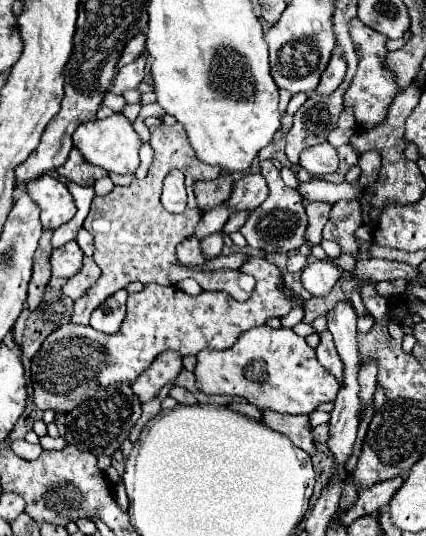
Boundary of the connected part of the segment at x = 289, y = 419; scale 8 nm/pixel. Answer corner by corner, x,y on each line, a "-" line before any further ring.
262,411
262,423
286,435
296,447
302,447
304,451
310,451
310,455
314,455
312,429
308,423
308,415
284,415
274,411

